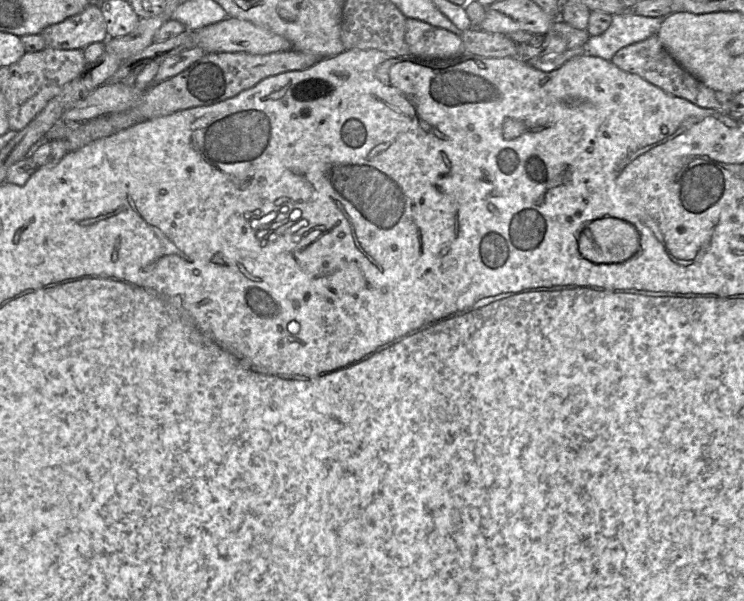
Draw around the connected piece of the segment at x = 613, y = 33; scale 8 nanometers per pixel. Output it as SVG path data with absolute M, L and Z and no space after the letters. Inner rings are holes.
M626 11L614 15L608 29L597 36L590 36L584 45L585 54L611 61L615 53L657 34L665 17L646 17Z

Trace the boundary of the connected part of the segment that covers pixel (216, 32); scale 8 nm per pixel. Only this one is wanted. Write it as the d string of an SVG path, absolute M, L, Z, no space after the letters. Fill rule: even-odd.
M227 17L193 31L196 47L206 53L245 52L265 55L293 49L286 38L250 21Z

